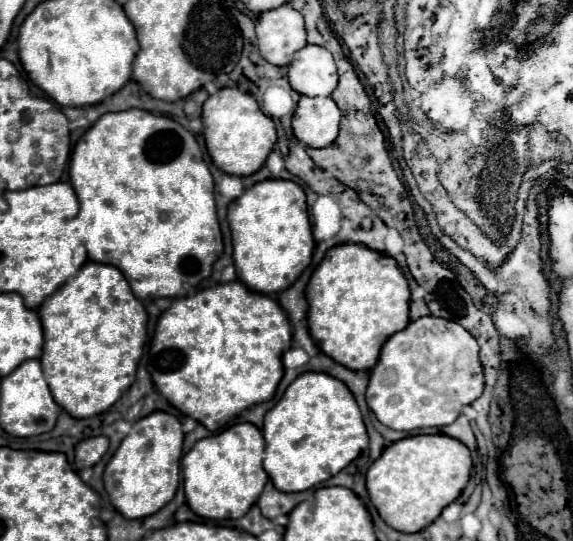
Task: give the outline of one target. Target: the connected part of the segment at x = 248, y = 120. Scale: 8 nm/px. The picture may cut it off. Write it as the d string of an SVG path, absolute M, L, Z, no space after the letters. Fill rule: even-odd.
M221 88L209 96L203 104L201 118L205 146L213 164L233 176L249 176L257 172L277 142L275 124L271 118L261 112L257 100L251 94L241 92L239 88Z

